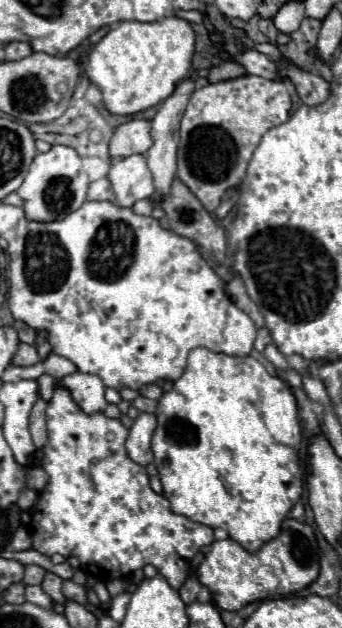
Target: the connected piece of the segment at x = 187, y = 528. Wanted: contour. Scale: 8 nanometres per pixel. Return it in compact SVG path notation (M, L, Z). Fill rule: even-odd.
M55 386L53 398L47 404L47 430L49 442L43 448L43 468L49 474L49 482L45 490L39 492L37 504L31 508L33 522L29 530L33 548L47 556L77 556L81 560L81 568L103 582L123 578L145 564L153 564L173 588L181 588L189 572L191 558L205 546L213 544L213 530L189 520L187 516L173 514L169 500L149 488L147 470L137 466L127 455L125 441L129 430L119 420L111 420L105 414L85 414L73 402L69 390L61 386Z

